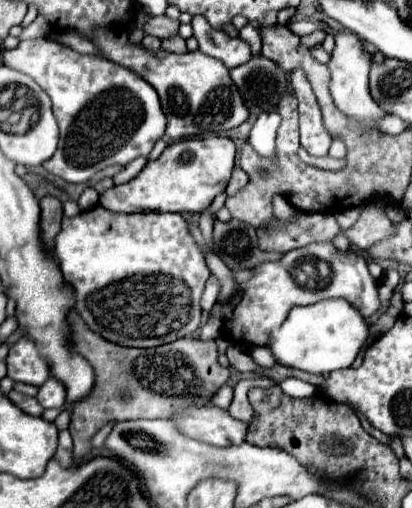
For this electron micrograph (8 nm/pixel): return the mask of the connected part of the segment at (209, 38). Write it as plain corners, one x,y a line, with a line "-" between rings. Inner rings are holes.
194,16
192,28
194,28
194,36
200,44
200,52
204,52
212,58
218,58
220,62
224,62
226,68
242,66
244,62
248,62
252,58
250,46
242,38
230,38
226,32
214,30
206,22
206,18

